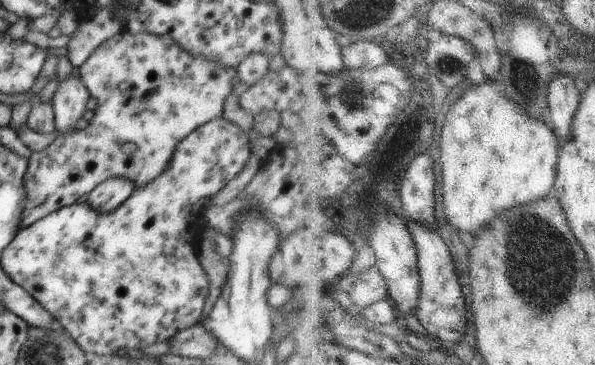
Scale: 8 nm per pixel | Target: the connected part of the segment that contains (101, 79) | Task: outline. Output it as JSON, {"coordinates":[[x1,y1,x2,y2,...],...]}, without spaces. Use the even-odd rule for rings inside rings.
{"coordinates":[[124,29,122,32,113,35,107,41,103,41,91,56,81,65,78,69,79,79,81,83,87,87,90,92,90,97,97,99,97,107,95,107,95,113,89,121,89,125,85,129,76,129,75,131,69,131,69,133,59,134,58,137,51,143,48,147,45,147,43,151,33,152,31,157,28,159,28,167,25,173,25,179,23,179,23,187,27,191,27,197,25,197,25,205,23,207,23,213,21,213,21,223,19,223,19,228,30,227,35,224,35,221,47,217,49,213,57,211,61,207,66,207,67,205,76,204,76,201,83,195,87,195,91,190,95,189,97,185,103,183,107,179,111,179,113,176,125,177,127,181,131,181,135,188,141,189,145,187,147,183,151,183,153,179,157,179,169,165,171,157,175,155,175,149,177,145,190,135,194,130,197,130,201,125,207,124,213,119,219,118,224,113,225,99,229,97,232,93,233,87,237,85,240,78,236,69,233,67,225,67,221,63,215,63,215,61,209,61,205,57,193,57,189,55,187,51,181,49,177,45,177,41,173,41,171,37,159,37,159,35,151,35,147,33,144,29,140,33,130,33,129,30]]}

